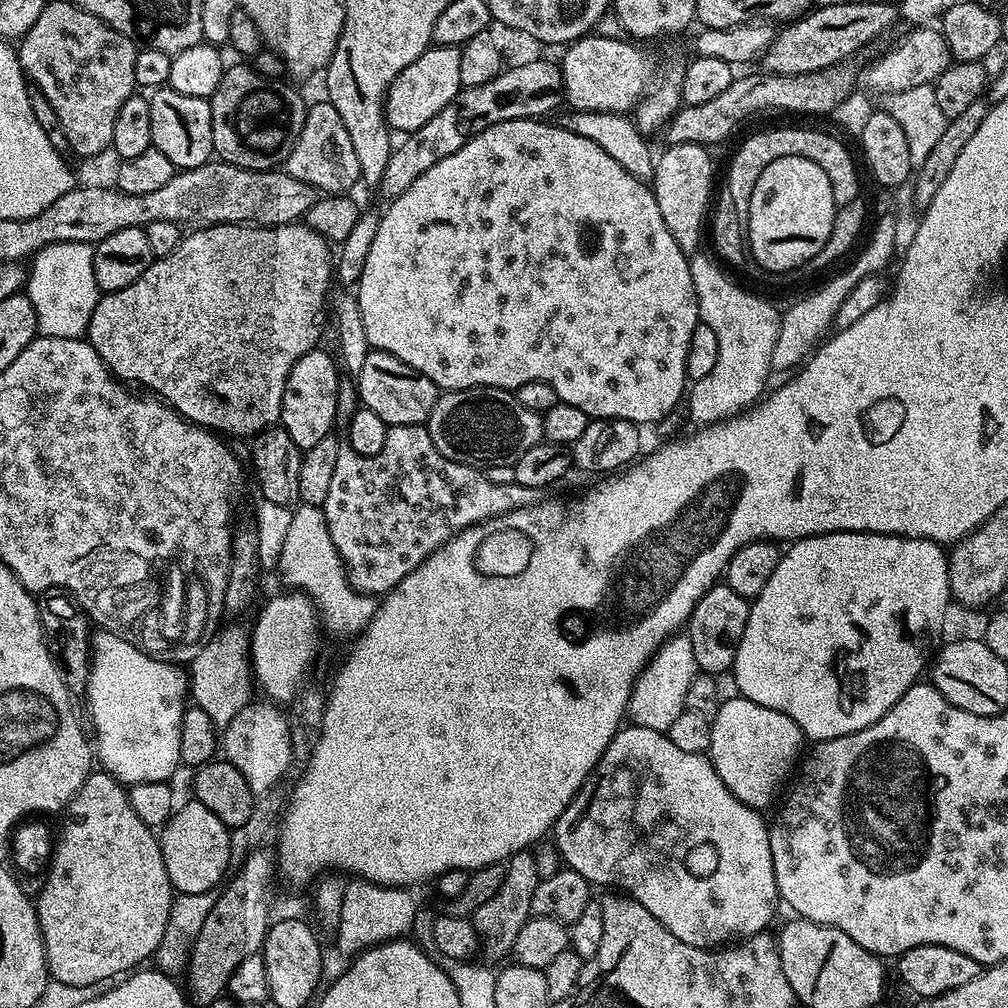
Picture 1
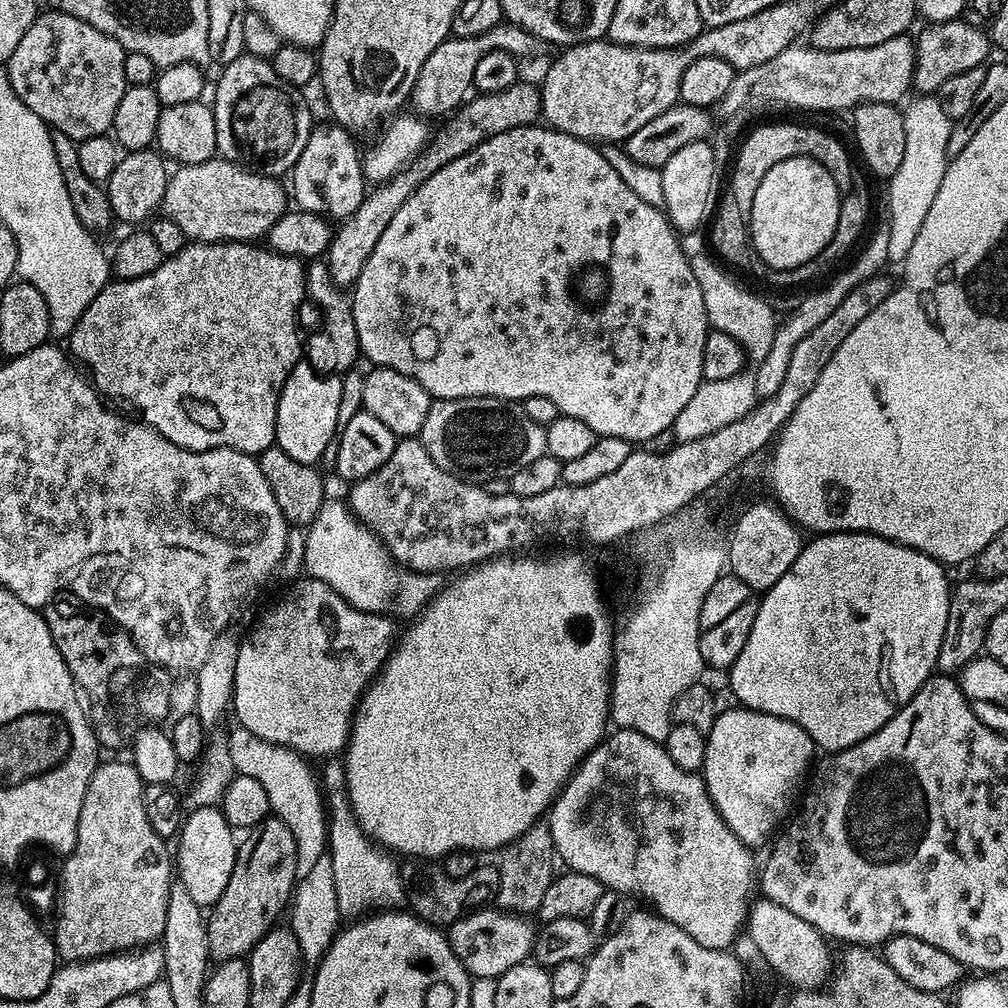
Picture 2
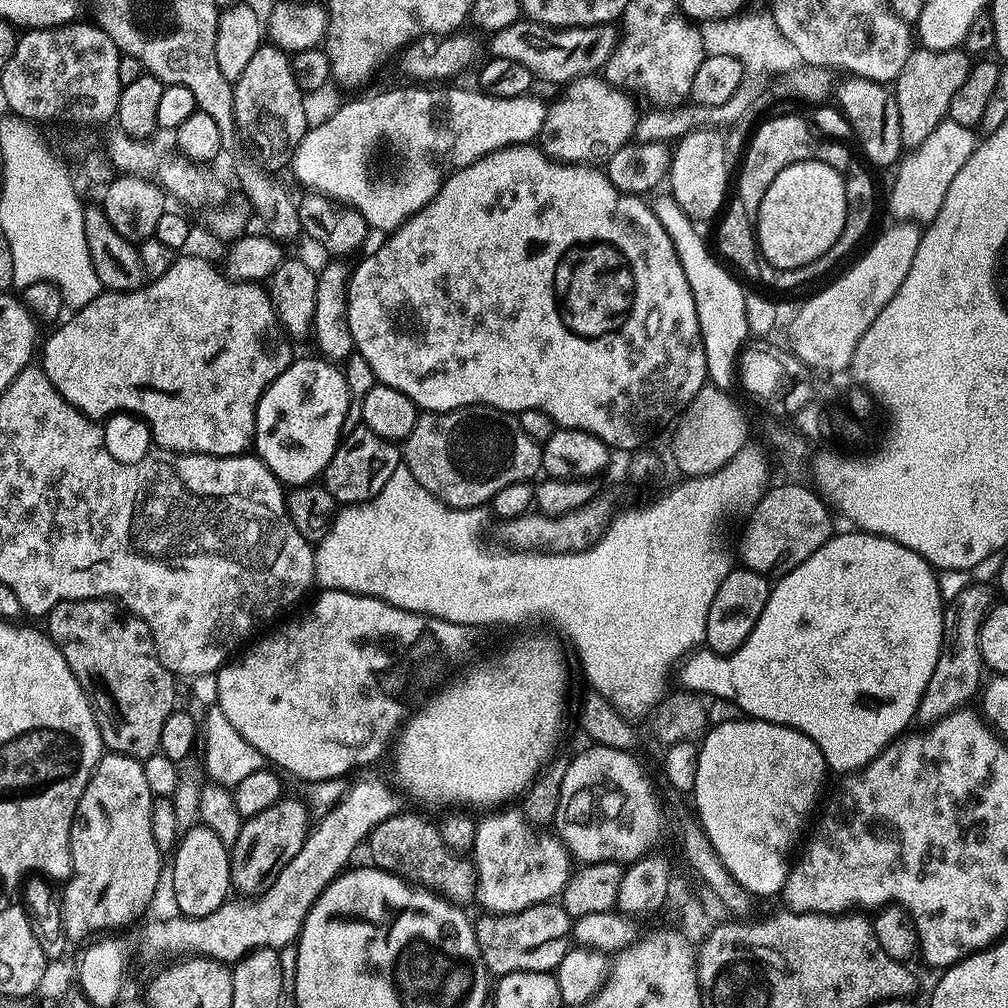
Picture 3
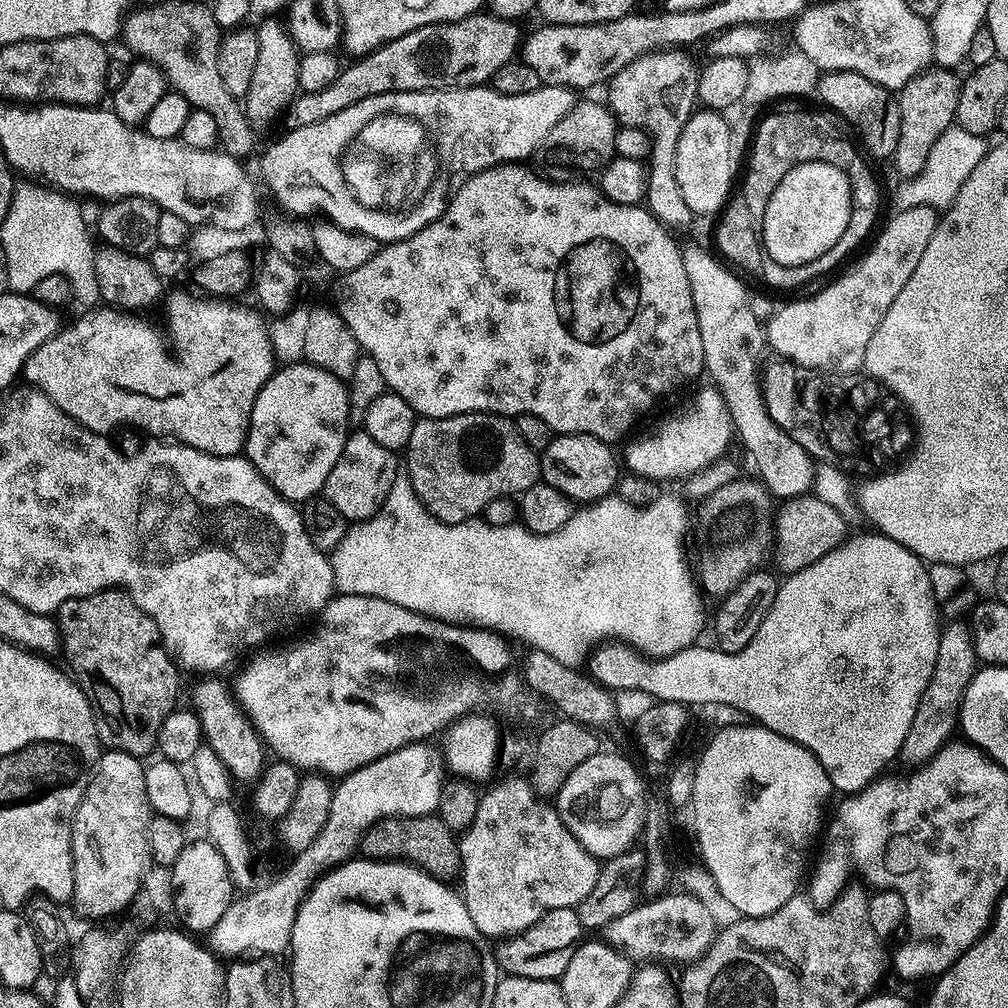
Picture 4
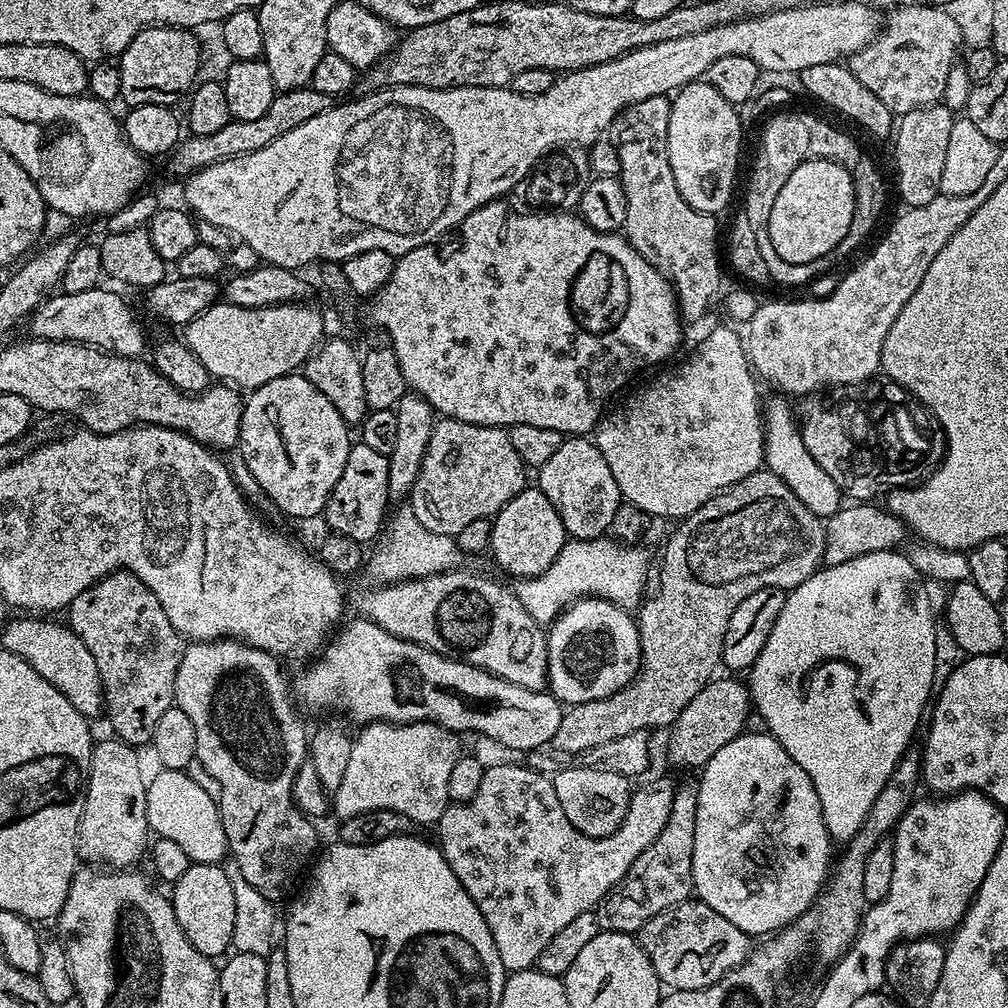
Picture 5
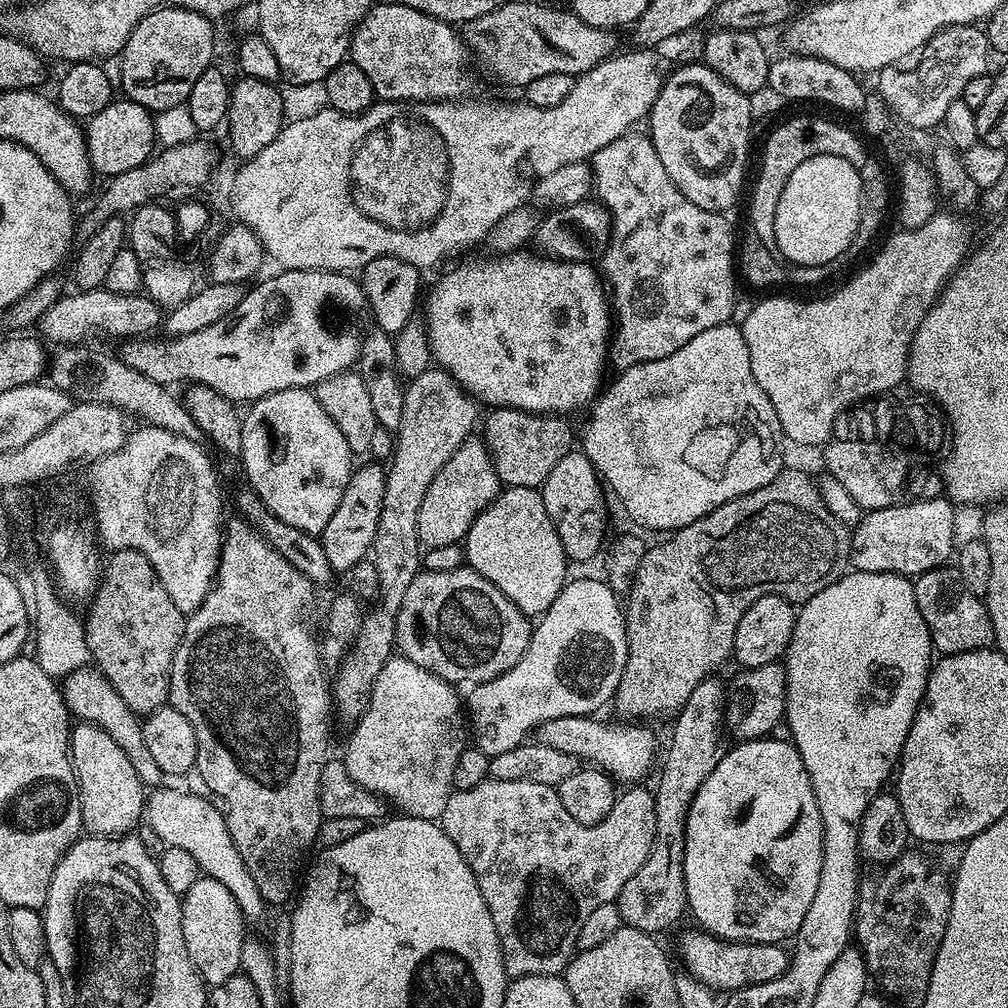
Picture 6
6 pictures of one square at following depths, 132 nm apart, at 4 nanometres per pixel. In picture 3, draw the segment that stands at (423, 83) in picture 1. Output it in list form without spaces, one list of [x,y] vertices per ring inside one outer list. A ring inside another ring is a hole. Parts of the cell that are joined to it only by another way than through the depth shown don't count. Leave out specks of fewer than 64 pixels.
[[[522,18],[514,22],[514,26],[506,26],[506,30],[491,33],[487,55],[522,62],[537,81],[549,80],[557,86],[565,86],[580,76],[599,73],[616,48],[617,39],[615,23],[591,24],[588,28],[549,28],[547,24]]]

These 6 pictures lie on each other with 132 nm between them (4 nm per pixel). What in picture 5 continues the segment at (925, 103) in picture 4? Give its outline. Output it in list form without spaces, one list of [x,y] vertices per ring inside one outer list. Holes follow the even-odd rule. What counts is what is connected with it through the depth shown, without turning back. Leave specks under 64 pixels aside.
[[[943,102],[915,108],[899,117],[898,127],[894,132],[894,141],[896,140],[896,188],[900,191],[901,198],[905,200],[903,203],[907,207],[926,206],[926,202],[941,195],[942,166],[946,164],[946,142],[950,142],[953,119],[953,109]]]

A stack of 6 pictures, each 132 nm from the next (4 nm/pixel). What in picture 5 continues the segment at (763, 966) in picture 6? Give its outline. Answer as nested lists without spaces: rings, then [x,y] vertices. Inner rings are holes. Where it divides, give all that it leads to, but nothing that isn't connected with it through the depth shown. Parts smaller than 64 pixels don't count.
[[[689,898],[662,914],[654,914],[654,918],[640,928],[638,939],[661,985],[678,992],[702,990],[718,982],[732,968],[737,968],[750,951],[748,933],[738,930],[734,922],[722,918],[718,910],[706,906],[699,898]]]

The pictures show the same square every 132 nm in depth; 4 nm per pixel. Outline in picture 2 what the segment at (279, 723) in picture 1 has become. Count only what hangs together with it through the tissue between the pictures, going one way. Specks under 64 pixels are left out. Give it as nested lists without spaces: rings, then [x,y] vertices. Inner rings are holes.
[[[236,726],[228,732],[228,749],[237,773],[255,778],[266,790],[274,816],[289,827],[296,839],[296,875],[304,877],[314,867],[314,862],[326,852],[329,821],[326,819],[326,800],[322,795],[317,777],[312,777],[312,768],[300,753],[284,748],[281,744],[266,742],[258,734]]]

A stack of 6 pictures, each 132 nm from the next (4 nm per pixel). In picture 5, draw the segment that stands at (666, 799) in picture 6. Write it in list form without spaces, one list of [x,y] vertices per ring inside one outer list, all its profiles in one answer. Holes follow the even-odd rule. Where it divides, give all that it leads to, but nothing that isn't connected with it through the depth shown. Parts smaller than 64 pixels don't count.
[[[695,783],[675,785],[676,797],[670,810],[670,822],[666,822],[662,834],[658,834],[658,838],[650,842],[638,858],[634,858],[630,870],[595,909],[599,931],[639,933],[643,924],[654,918],[654,914],[662,914],[693,895],[694,822],[698,814],[696,789]]]

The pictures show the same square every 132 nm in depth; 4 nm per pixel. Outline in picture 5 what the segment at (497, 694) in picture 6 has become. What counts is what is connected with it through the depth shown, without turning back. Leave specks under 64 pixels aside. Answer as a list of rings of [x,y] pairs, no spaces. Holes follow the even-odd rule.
[[[577,602],[569,604],[547,629],[548,637],[548,688],[561,705],[571,706],[580,701],[594,702],[622,690],[631,680],[636,679],[640,645],[638,624],[628,620],[629,613],[616,604],[607,602]]]

